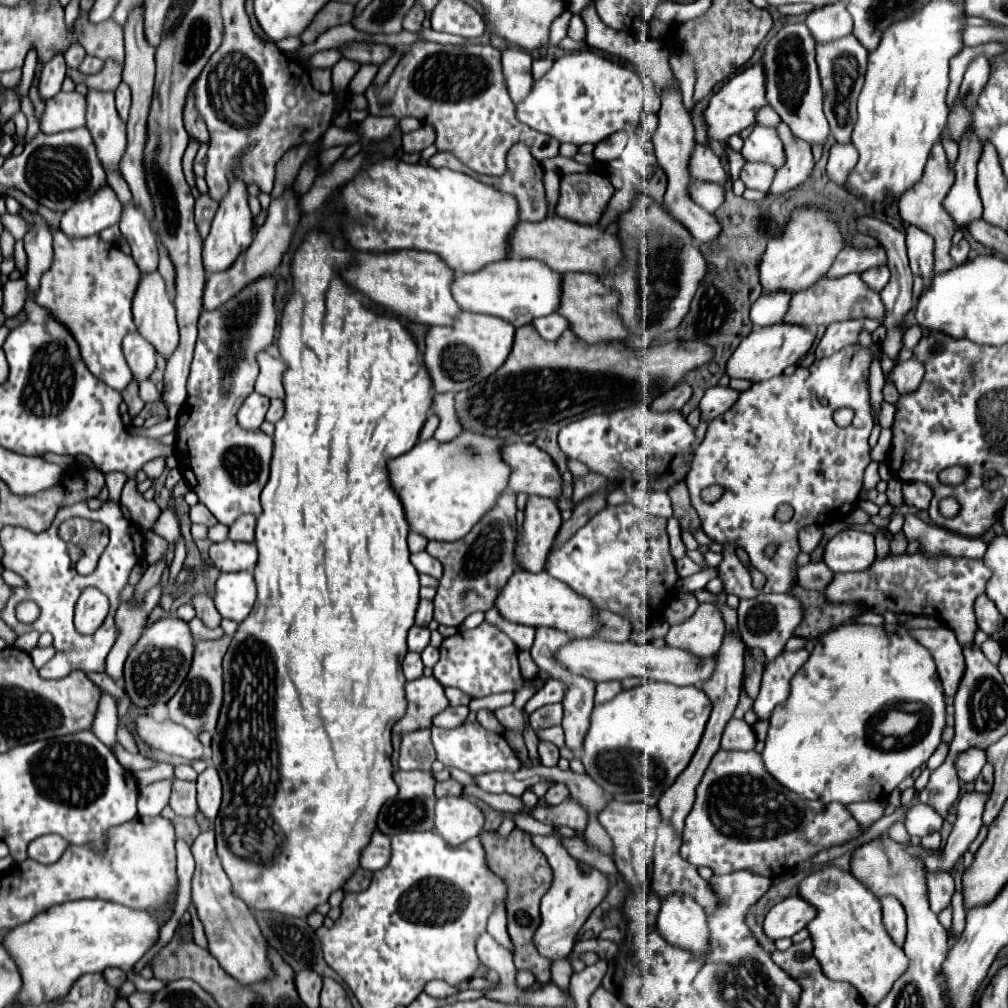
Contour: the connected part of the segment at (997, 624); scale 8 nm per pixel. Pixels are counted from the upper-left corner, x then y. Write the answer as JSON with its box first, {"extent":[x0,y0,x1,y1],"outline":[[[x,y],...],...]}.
{"extent":[973,595,1005,635],"outline":[[[979,595],[975,599],[973,607],[975,607],[977,625],[979,625],[981,631],[985,631],[987,635],[991,635],[991,633],[997,633],[1003,627],[1005,619],[1003,619],[1003,615],[997,611],[995,603],[987,595]]]}

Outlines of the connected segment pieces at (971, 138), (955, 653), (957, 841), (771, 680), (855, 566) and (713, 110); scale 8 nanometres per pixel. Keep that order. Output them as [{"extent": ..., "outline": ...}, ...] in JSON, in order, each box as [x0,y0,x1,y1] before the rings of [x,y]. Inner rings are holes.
[{"extent":[943,127,983,227],"outline":[[[973,127],[965,131],[959,143],[959,157],[955,163],[955,185],[947,193],[943,205],[959,227],[969,225],[973,219],[979,219],[983,213],[981,197],[977,191],[977,163],[983,153],[979,137],[975,137]]]},{"extent":[911,627,965,695],"outline":[[[947,627],[937,629],[911,629],[911,637],[921,643],[925,649],[929,649],[935,665],[937,675],[941,679],[945,695],[955,695],[959,681],[965,671],[965,661],[961,653],[961,645],[955,637],[955,633]]]},{"extent":[925,791,987,873],"outline":[[[975,791],[965,793],[959,799],[957,821],[955,821],[953,831],[947,839],[947,845],[941,849],[939,855],[925,857],[925,867],[929,871],[949,873],[955,867],[957,859],[967,851],[967,847],[973,843],[973,839],[979,833],[985,801],[987,801],[987,795],[981,795],[981,793],[975,793]]]},{"extent":[753,649,809,721],"outline":[[[807,649],[799,651],[783,651],[781,657],[775,657],[771,663],[765,665],[761,691],[753,703],[753,711],[761,721],[767,721],[777,705],[783,705],[791,693],[791,679],[793,675],[807,663],[809,659]]]},{"extent":[823,529,875,573],"outline":[[[857,529],[841,531],[827,543],[823,561],[833,573],[865,571],[875,561],[875,537]]]},{"extent":[703,65,767,141],"outline":[[[751,65],[737,75],[733,75],[713,97],[707,109],[703,111],[703,121],[707,127],[707,137],[713,141],[727,141],[731,135],[743,131],[751,123],[755,123],[755,113],[767,105],[765,99],[765,75],[761,65]]]}]

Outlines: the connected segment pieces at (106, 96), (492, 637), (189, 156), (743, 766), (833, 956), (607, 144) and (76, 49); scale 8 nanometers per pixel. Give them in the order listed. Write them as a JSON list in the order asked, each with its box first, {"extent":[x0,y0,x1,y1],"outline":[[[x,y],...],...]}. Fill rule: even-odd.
[{"extent":[87,91,127,169],"outline":[[[87,91],[87,129],[93,135],[103,167],[117,169],[127,141],[125,123],[117,115],[113,91]]]},{"extent":[433,621,523,699],"outline":[[[483,621],[479,627],[459,631],[453,637],[443,639],[441,659],[433,667],[433,675],[443,687],[457,687],[473,699],[481,699],[493,693],[517,691],[523,685],[523,677],[517,663],[517,645],[495,625]]]},{"extent":[182,138,200,188],"outline":[[[190,138],[189,145],[182,159],[183,172],[186,181],[191,188],[194,188],[196,186],[195,174],[193,172],[193,161],[195,159],[199,147],[200,147],[199,143],[197,143],[195,139]]]},{"extent":[681,749,859,877],"outline":[[[719,749],[697,787],[697,799],[685,819],[681,857],[695,867],[711,867],[717,875],[749,869],[763,877],[777,877],[817,851],[845,843],[859,835],[859,823],[841,803],[819,807],[817,819],[807,801],[779,785],[763,767],[755,751]]]},{"extent":[799,865,909,1005],"outline":[[[825,865],[807,875],[799,883],[799,895],[817,911],[815,919],[807,923],[807,931],[823,973],[833,981],[849,981],[865,1003],[877,1005],[909,965],[903,949],[889,939],[883,927],[879,897],[857,881],[851,871],[837,865]]]},{"extent":[593,131,629,163],"outline":[[[625,131],[613,133],[611,137],[607,137],[605,141],[601,141],[601,143],[595,145],[593,157],[595,157],[597,161],[601,161],[601,163],[609,163],[609,161],[617,159],[617,157],[623,153],[623,149],[625,149],[627,139],[629,139],[629,135],[627,135]]]},{"extent":[65,43,85,69],"outline":[[[71,43],[71,47],[65,53],[67,65],[73,67],[73,69],[77,69],[77,65],[83,61],[83,57],[85,57],[85,49],[81,47],[81,43]]]}]

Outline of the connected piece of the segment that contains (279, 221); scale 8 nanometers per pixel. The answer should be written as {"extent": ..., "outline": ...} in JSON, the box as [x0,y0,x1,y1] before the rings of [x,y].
{"extent":[203,189,299,311],"outline":[[[287,189],[279,199],[271,201],[269,213],[267,213],[267,219],[265,219],[263,227],[259,227],[259,231],[257,231],[251,247],[245,253],[241,253],[241,257],[237,257],[237,261],[233,263],[233,267],[227,269],[227,271],[223,271],[223,273],[215,273],[215,275],[207,277],[205,291],[203,291],[203,311],[219,309],[225,301],[229,301],[229,297],[235,297],[251,281],[257,281],[257,279],[263,279],[263,277],[271,275],[277,269],[283,253],[289,247],[289,241],[291,241],[291,235],[293,235],[293,229],[295,229],[297,221],[299,221],[297,199]]]}

